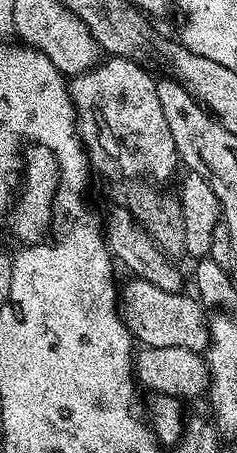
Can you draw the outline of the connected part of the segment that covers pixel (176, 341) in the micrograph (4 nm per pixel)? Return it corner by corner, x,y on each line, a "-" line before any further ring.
135,277
122,287
122,314
132,334
145,347
181,347
201,353
208,350
208,320
200,300
188,293
158,289

